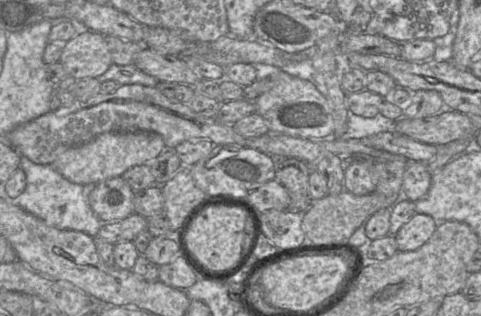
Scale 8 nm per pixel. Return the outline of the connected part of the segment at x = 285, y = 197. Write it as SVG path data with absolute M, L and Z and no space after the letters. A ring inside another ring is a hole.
M276 180L262 184L244 199L260 213L269 210L288 210L291 203L287 190Z

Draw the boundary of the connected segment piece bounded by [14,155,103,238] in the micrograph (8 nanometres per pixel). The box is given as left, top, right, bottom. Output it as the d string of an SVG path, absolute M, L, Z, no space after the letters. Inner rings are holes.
M23 155L20 156L20 168L26 175L26 188L14 199L14 204L41 219L48 226L84 232L93 238L97 236L103 222L94 214L89 205L89 195L96 184L72 183L51 165L35 164Z

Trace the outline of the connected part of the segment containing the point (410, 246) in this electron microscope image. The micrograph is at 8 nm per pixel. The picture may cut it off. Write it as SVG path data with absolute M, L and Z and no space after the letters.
M415 213L394 235L398 251L413 251L433 235L438 222L430 215Z

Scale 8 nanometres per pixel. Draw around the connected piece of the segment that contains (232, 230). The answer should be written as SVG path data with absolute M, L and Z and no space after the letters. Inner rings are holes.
M210 206L191 224L185 240L186 250L206 271L231 271L237 266L240 254L248 244L246 231L250 229L251 219L243 208Z

